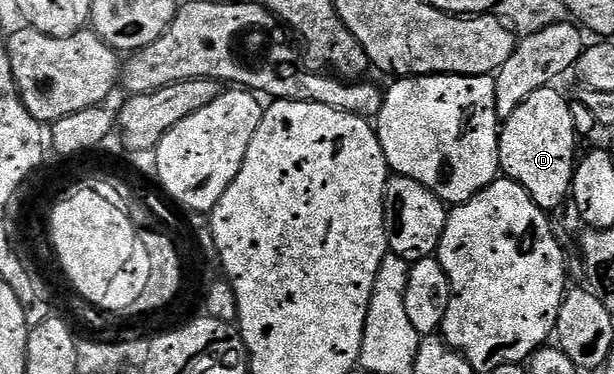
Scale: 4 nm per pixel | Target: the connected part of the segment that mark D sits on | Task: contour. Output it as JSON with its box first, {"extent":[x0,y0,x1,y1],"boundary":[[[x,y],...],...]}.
{"extent":[499,86,579,213],"boundary":[[[556,86],[531,93],[499,127],[500,174],[514,179],[546,213],[553,213],[570,198],[573,173],[579,159],[579,136],[571,117],[570,100],[564,99]]]}

